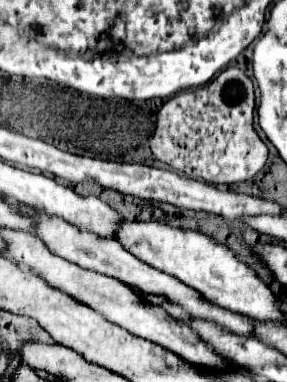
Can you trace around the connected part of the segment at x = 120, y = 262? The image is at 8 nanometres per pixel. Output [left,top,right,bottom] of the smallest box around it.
[19,206,257,338]

